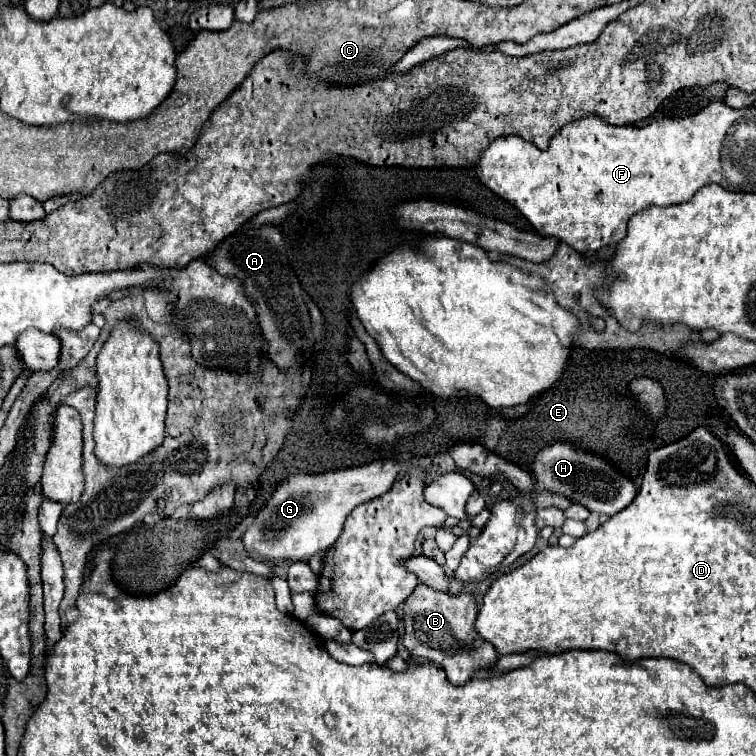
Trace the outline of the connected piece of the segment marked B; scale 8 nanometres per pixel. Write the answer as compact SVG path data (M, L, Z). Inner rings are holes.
M418 584L414 592L404 602L404 646L412 656L428 658L430 662L442 666L448 674L448 680L456 686L468 682L478 672L492 666L498 658L498 652L492 644L482 640L476 634L474 622L478 616L476 598L470 594L448 594L436 592L428 586Z

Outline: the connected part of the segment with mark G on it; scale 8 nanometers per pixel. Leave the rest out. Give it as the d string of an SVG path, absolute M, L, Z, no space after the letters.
M385 459L326 474L290 474L284 482L276 486L266 506L256 514L254 524L246 528L242 542L252 556L262 560L308 562L312 554L328 550L332 542L336 542L336 538L344 530L346 516L358 504L388 492L398 472L400 462Z

